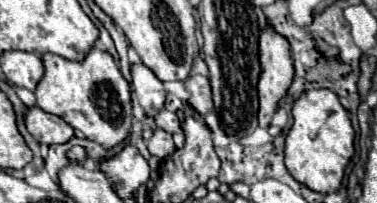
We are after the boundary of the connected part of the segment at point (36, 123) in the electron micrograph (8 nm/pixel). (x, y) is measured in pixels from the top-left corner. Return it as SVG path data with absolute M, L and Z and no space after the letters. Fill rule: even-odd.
M30 106L26 112L28 132L42 144L62 144L74 136L74 128L68 126L60 116L44 112L40 106Z

